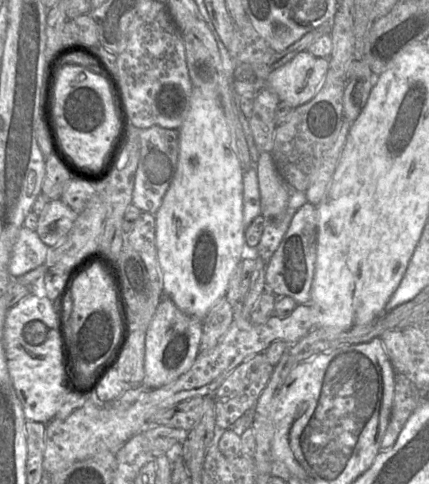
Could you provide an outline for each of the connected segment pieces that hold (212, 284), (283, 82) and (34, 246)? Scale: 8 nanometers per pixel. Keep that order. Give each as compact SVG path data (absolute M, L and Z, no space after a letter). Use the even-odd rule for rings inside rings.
M193 87L190 108L179 128L178 162L174 178L155 214L155 245L162 272L163 292L185 314L203 320L211 307L224 297L234 268L242 261L244 246L243 169L232 148L223 109Z
M302 51L269 75L266 88L274 91L280 101L296 108L315 96L328 69L329 58Z
M21 227L14 243L8 272L12 278L18 278L43 265L47 259L49 247L39 238L36 231Z

